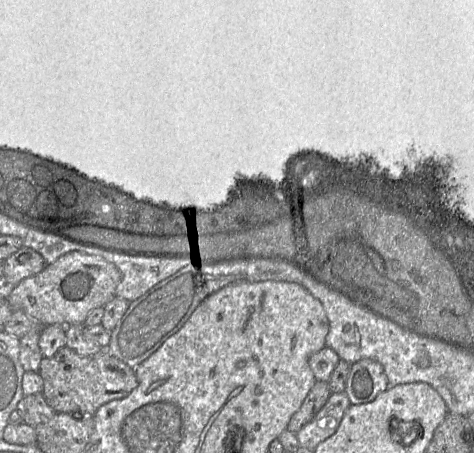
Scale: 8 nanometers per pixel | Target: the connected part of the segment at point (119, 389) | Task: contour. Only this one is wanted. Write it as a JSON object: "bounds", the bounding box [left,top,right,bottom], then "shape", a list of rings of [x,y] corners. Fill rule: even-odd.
{"bounds":[38,346,137,418],"shape":[[[64,346],[51,357],[43,357],[38,373],[43,380],[42,394],[56,413],[81,418],[93,415],[103,404],[127,396],[137,386],[135,369],[109,353],[107,349],[90,356],[80,356]]]}

